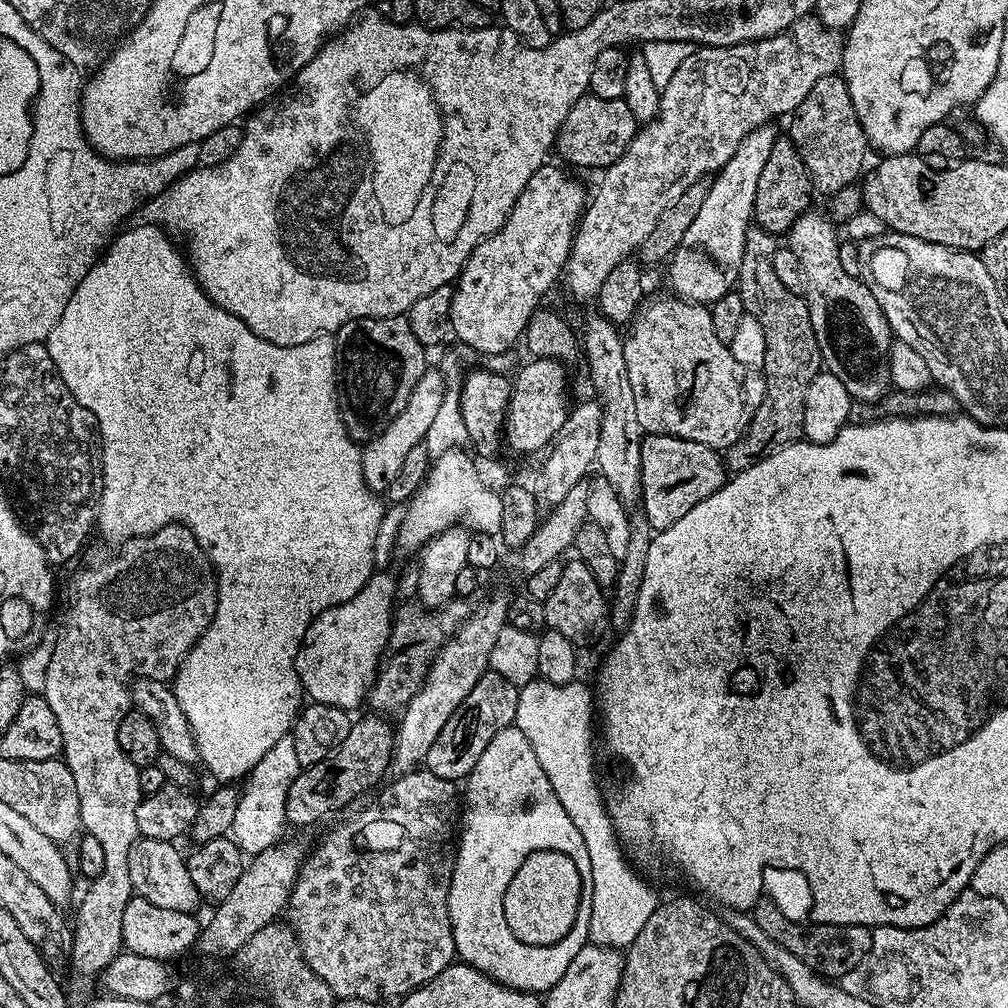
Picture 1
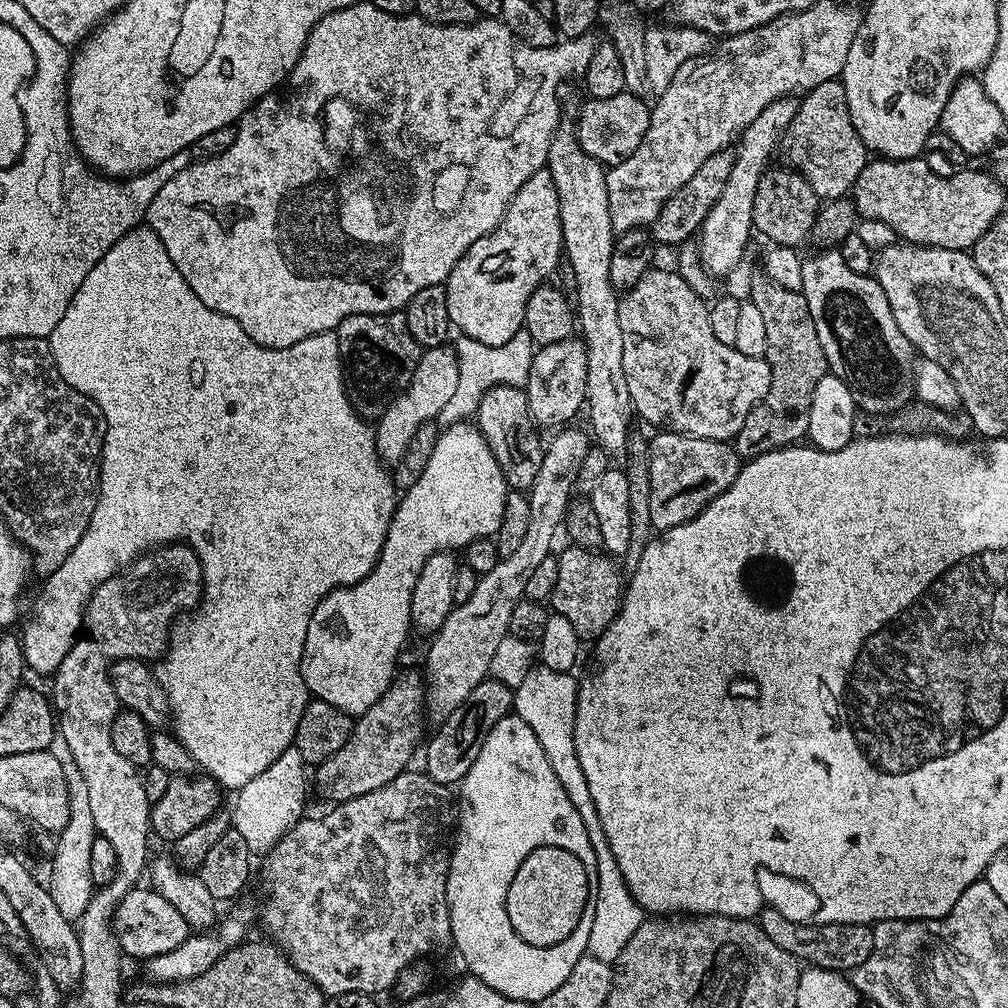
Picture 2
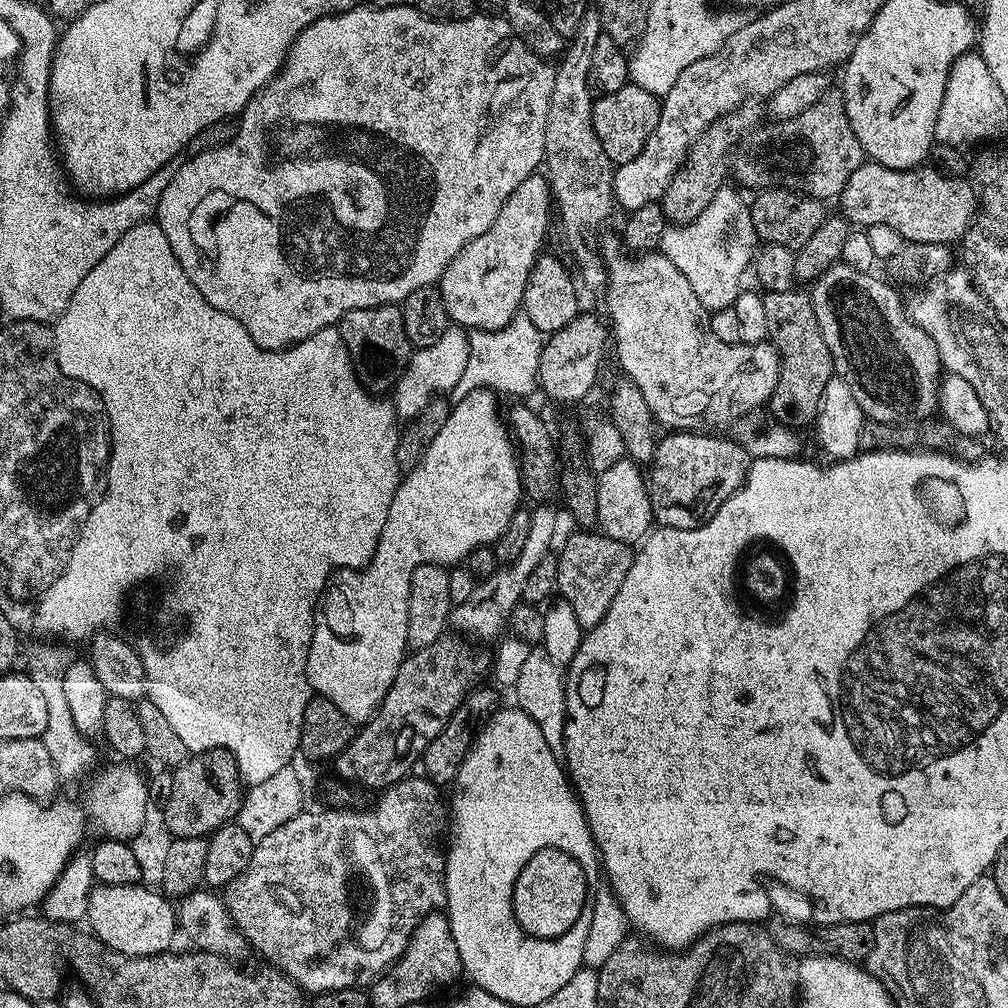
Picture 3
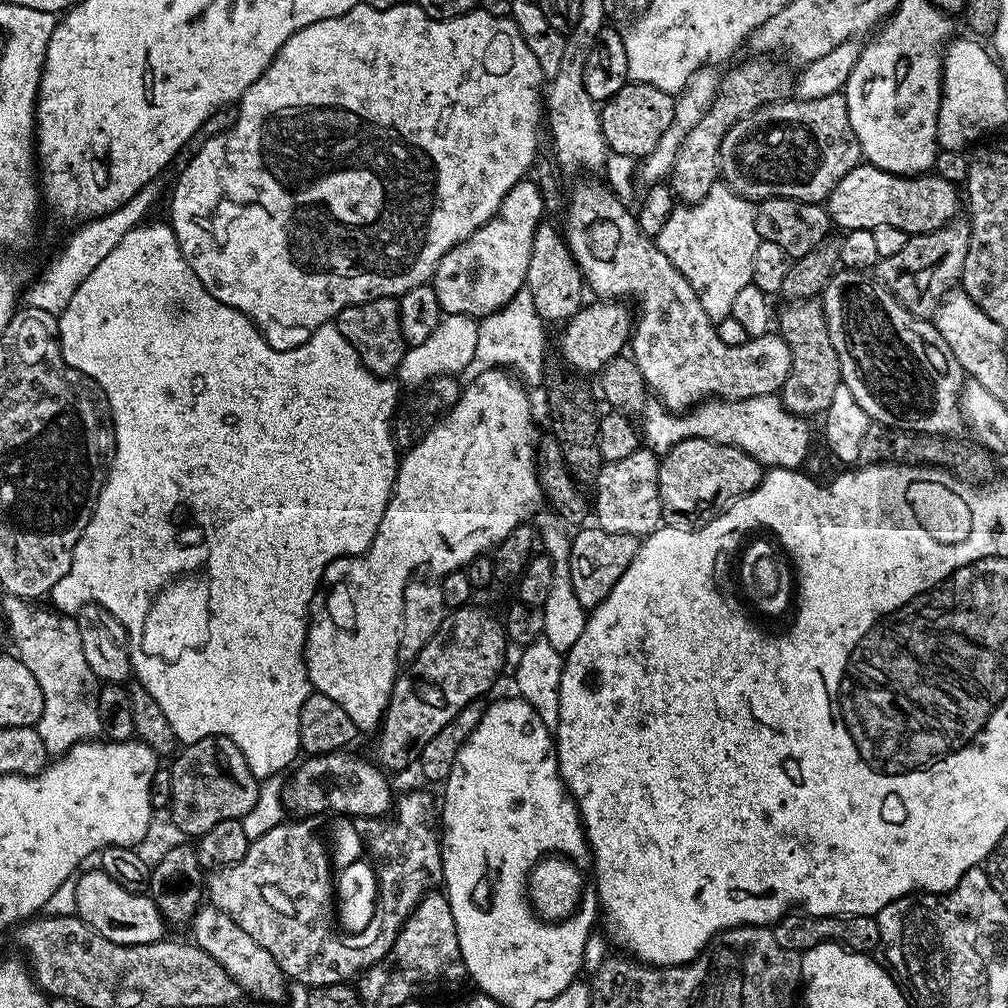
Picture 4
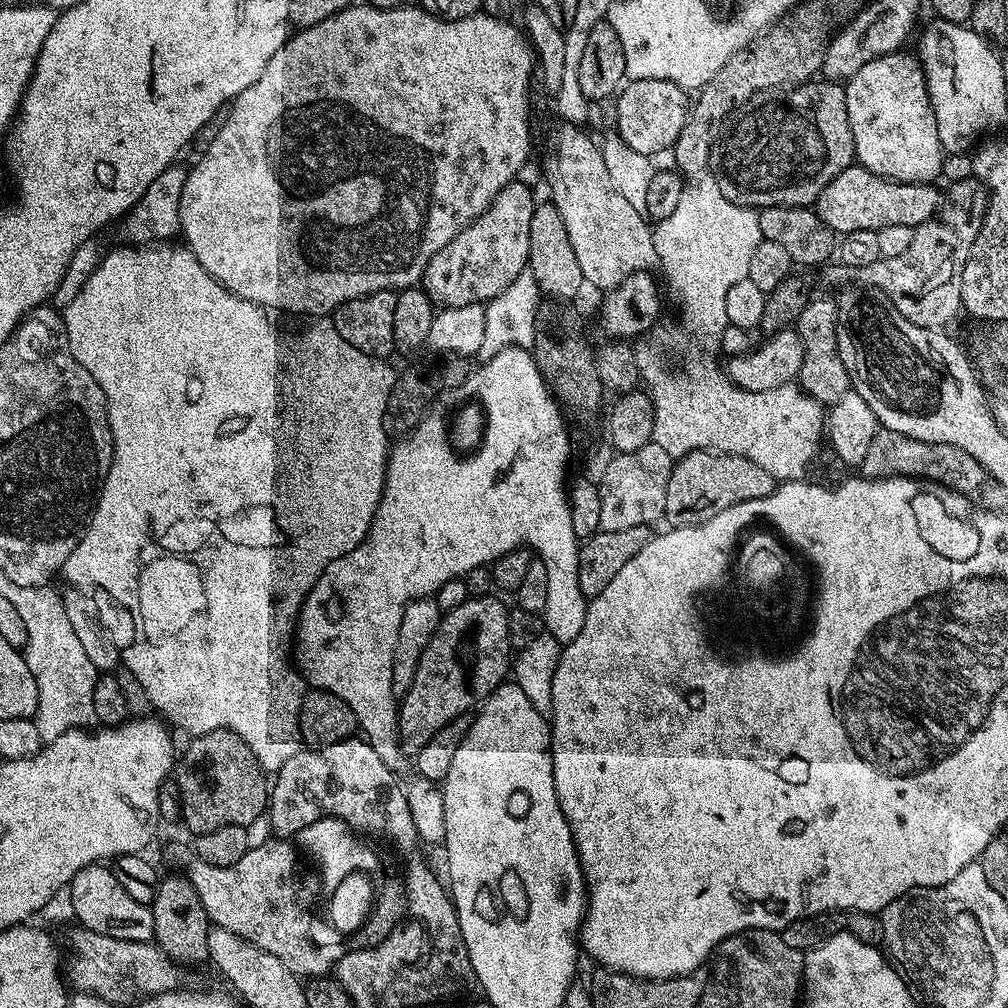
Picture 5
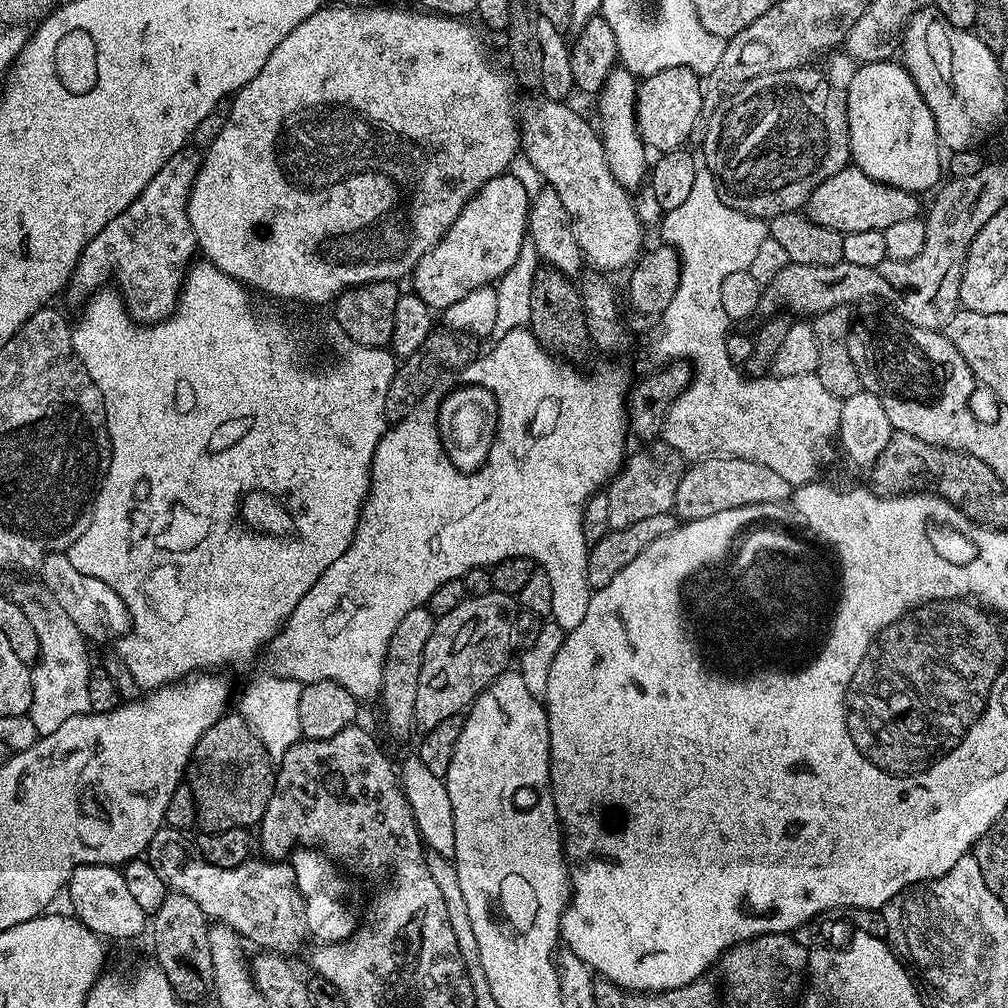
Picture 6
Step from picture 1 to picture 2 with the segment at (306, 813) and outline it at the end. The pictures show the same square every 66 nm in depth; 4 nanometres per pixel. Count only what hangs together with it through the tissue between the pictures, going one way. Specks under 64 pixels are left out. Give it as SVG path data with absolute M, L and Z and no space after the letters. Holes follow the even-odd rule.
M401 671L393 679L386 694L382 694L382 698L378 698L378 702L370 706L370 710L355 717L352 733L350 738L346 738L342 750L330 754L326 762L315 765L316 788L326 799L332 800L331 802L353 800L394 782L394 778L398 778L411 765L408 763L411 762L416 747L418 747L417 752L421 747L420 735L424 732L424 724L426 725L426 680L421 673L419 676L416 672L403 672Z

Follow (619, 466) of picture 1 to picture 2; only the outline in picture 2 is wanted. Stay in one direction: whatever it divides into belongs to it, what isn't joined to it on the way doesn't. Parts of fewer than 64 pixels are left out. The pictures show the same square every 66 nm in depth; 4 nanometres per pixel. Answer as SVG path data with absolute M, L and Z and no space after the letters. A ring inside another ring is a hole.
M568 118L561 119L556 127L546 167L552 176L554 188L558 190L560 229L564 239L562 252L576 279L574 311L586 350L586 416L588 412L588 420L592 423L590 432L595 443L609 457L623 457L628 451L634 409L630 390L626 386L626 370L622 370L622 326L618 323L620 301L617 289L610 282L614 233L606 194L606 168L586 154L586 150L582 150L576 140L575 123Z

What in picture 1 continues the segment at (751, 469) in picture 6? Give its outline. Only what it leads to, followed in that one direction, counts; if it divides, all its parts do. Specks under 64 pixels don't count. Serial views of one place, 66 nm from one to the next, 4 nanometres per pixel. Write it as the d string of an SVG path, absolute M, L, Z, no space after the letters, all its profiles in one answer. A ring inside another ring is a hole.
M648 434L642 442L642 482L640 483L640 499L642 510L654 530L669 528L683 518L689 510L694 510L698 502L710 498L724 485L726 469L724 457L717 449L706 446L702 442L690 442L677 436L667 434Z

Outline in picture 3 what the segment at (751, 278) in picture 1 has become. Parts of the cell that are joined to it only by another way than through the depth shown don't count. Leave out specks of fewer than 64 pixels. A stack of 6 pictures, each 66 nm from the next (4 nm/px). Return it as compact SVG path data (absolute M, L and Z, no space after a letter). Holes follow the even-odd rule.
M765 291L763 297L768 340L780 355L778 386L774 386L774 394L768 399L766 408L772 411L771 419L775 423L801 430L815 421L822 390L826 390L826 382L834 379L830 346L826 346L826 338L822 338L822 330L818 330L818 314L814 314L814 302L807 291Z

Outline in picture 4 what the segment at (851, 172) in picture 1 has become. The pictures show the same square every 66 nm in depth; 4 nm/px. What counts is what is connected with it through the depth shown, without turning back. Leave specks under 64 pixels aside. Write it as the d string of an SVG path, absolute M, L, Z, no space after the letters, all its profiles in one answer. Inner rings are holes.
M840 93L828 97L804 101L785 98L775 104L766 104L755 112L742 117L722 138L720 147L720 176L730 190L753 202L781 196L787 200L801 200L811 204L827 201L828 195L861 163L858 138L854 138L854 126L850 126L850 114L846 110L846 98Z

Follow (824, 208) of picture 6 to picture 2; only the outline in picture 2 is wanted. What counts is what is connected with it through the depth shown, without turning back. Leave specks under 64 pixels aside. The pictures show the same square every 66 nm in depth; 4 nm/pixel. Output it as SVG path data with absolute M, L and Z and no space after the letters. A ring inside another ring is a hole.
M923 158L915 160L869 159L862 174L858 174L850 193L856 207L857 217L886 222L890 230L897 232L901 241L910 244L923 244L926 248L945 248L963 252L970 250L990 230L990 226L1005 211L1006 190L996 181L995 175L988 172L965 170L958 174L939 176L926 166Z

